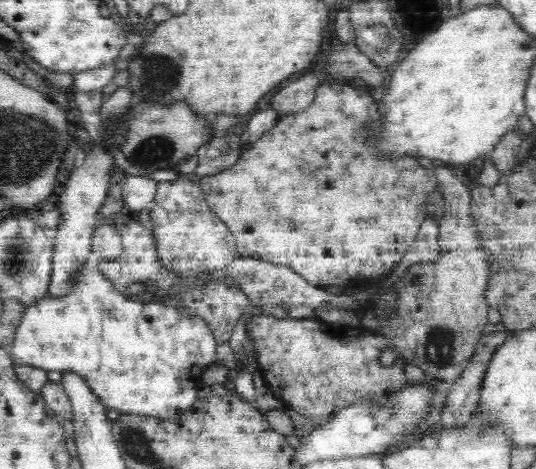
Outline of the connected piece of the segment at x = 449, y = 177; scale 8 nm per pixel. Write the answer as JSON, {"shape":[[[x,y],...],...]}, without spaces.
{"shape":[[[444,166],[440,172],[434,172],[434,174],[438,176],[437,179],[438,184],[441,184],[441,192],[446,192],[446,210],[448,210],[448,214],[442,218],[442,222],[439,224],[439,235],[437,236],[437,241],[440,254],[435,261],[414,263],[405,270],[405,275],[402,276],[402,278],[399,278],[399,282],[396,282],[396,286],[394,286],[394,288],[398,288],[397,295],[400,296],[400,302],[397,304],[397,311],[394,312],[392,318],[390,318],[388,322],[382,324],[382,326],[378,328],[377,334],[388,336],[389,340],[392,341],[394,348],[397,348],[398,353],[402,354],[402,357],[406,358],[406,361],[408,361],[412,366],[418,366],[418,368],[422,368],[422,370],[424,370],[424,372],[430,377],[451,383],[457,379],[462,374],[462,372],[464,372],[464,368],[466,368],[466,365],[475,354],[478,342],[483,336],[484,326],[489,323],[487,319],[489,306],[486,302],[485,294],[487,280],[490,278],[490,262],[487,262],[486,251],[482,251],[482,247],[479,246],[478,231],[475,230],[475,221],[474,218],[471,217],[472,197],[470,190],[468,190],[468,188],[462,184],[462,179],[453,168]]]}

